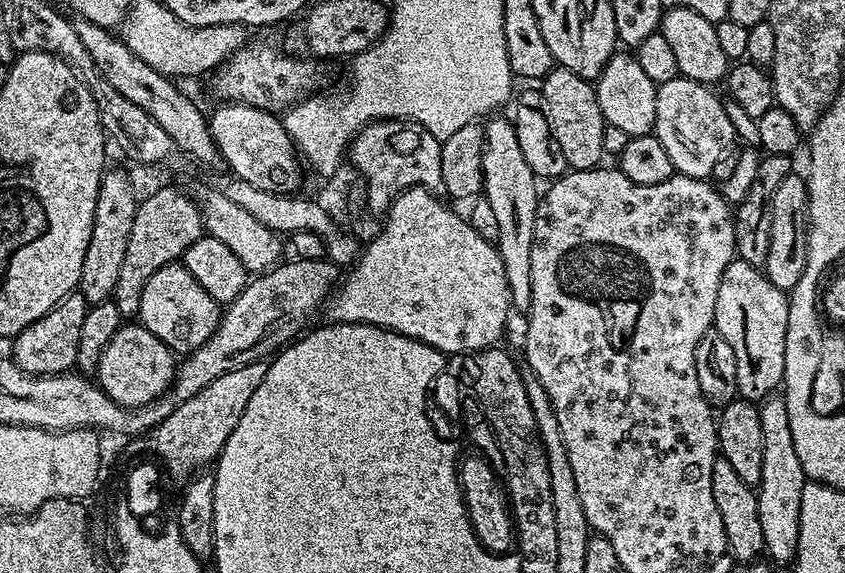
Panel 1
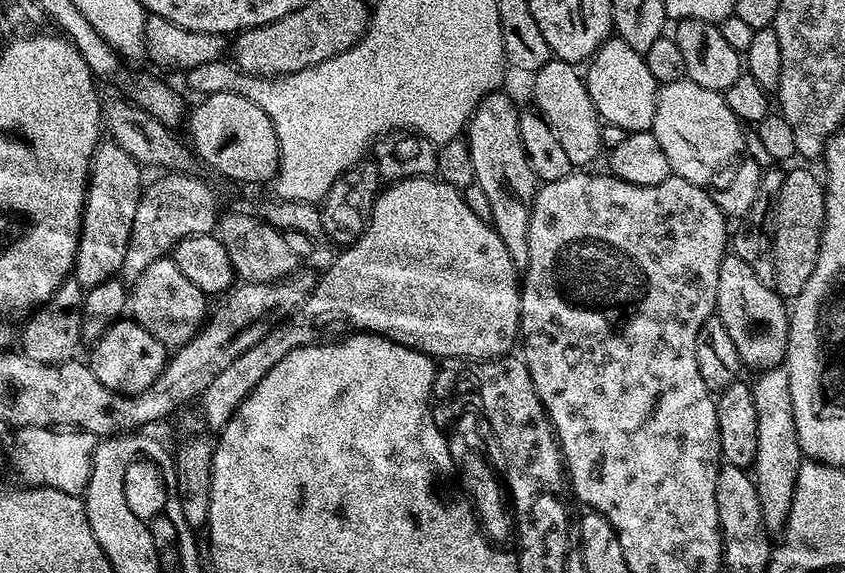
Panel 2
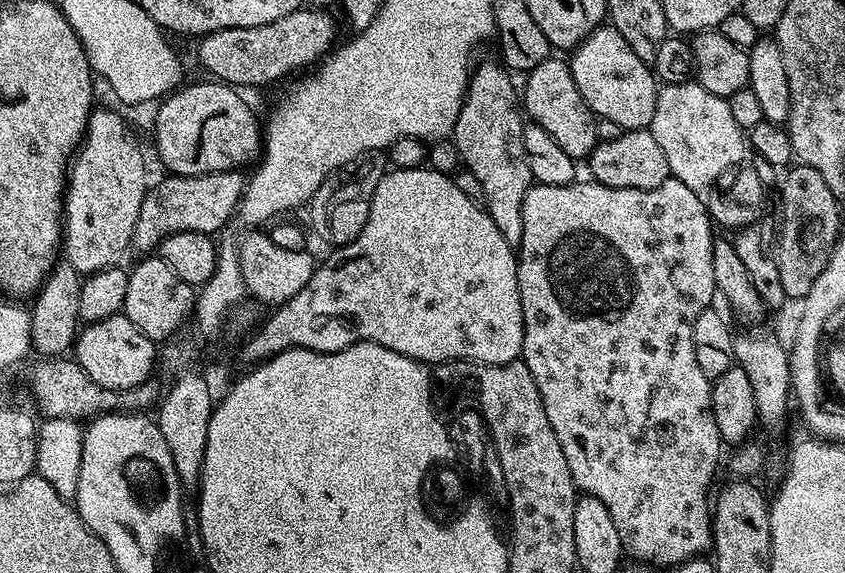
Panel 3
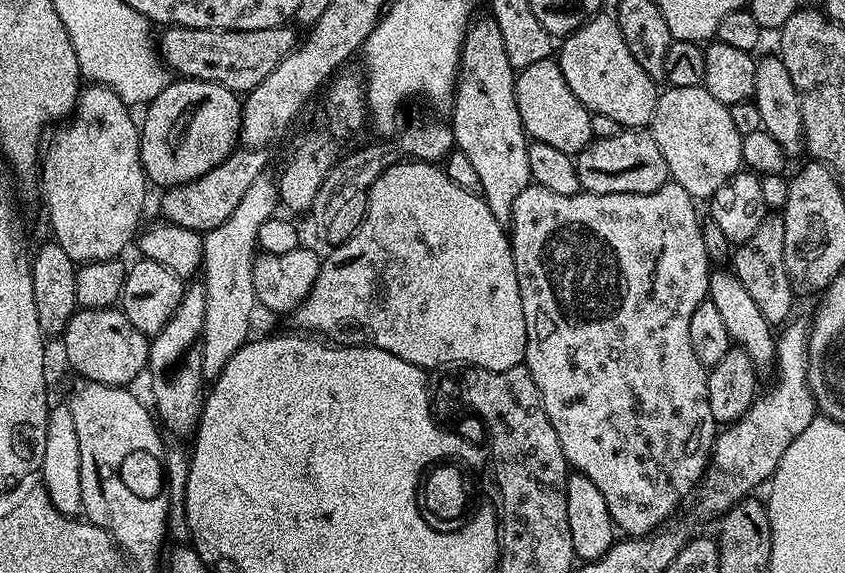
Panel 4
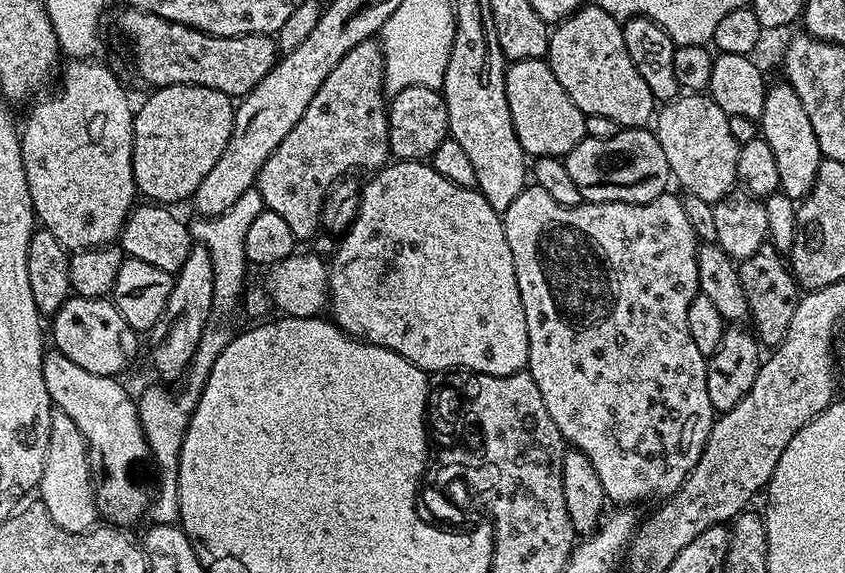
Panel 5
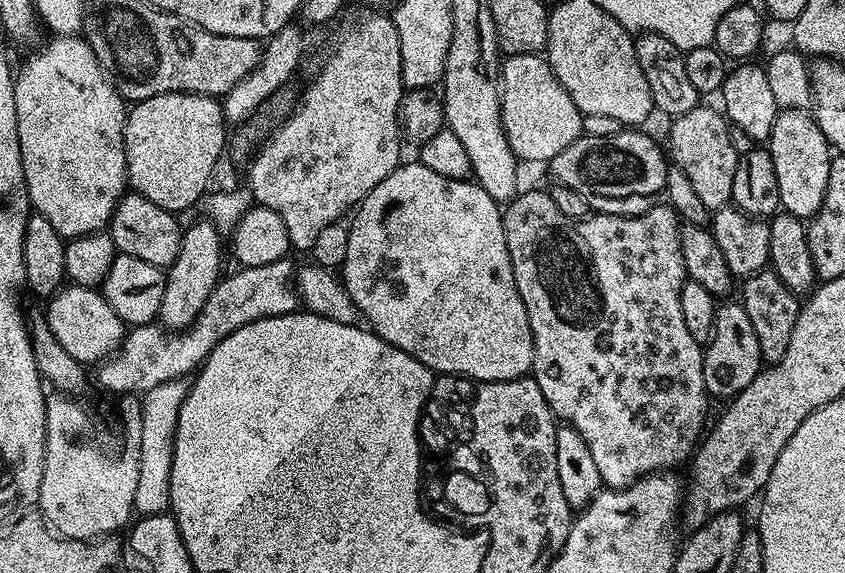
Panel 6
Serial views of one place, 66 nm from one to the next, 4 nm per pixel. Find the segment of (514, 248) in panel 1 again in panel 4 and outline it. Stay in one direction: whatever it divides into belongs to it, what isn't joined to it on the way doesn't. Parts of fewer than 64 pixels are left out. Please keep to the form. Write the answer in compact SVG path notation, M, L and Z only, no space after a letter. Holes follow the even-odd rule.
M491 14L477 15L468 25L464 35L464 45L460 51L460 71L456 74L456 87L450 109L450 127L455 147L470 163L478 174L478 182L482 182L479 195L484 197L486 206L490 206L490 214L498 218L498 222L507 225L512 218L514 201L518 194L526 190L532 179L530 174L530 158L528 145L530 137L524 131L522 118L518 114L516 101L516 72L510 66L510 58L506 58L506 42L502 42L502 30L498 30L498 22L494 22Z

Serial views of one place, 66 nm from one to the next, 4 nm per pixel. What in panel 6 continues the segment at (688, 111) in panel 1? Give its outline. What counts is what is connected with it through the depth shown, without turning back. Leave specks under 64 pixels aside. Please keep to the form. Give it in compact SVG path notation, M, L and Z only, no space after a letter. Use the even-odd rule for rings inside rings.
M704 107L691 108L686 114L671 121L672 129L668 132L668 144L672 147L671 159L675 167L681 168L686 178L690 178L698 198L702 198L702 206L715 210L725 207L732 199L738 155L734 143L730 142L730 125L727 119L717 109L716 113L714 109Z

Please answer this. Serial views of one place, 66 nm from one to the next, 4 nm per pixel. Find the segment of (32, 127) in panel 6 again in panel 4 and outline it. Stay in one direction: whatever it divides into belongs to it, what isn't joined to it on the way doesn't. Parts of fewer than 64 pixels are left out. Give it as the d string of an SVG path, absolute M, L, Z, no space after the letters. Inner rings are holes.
M92 84L81 91L71 119L61 123L52 137L47 137L38 164L38 177L40 192L44 195L44 208L48 211L48 224L52 227L51 239L62 246L62 250L66 250L77 265L123 257L128 243L131 240L133 243L141 231L140 215L144 212L144 199L148 196L150 184L140 161L138 120L128 112L131 112L129 105L118 98L112 88Z

